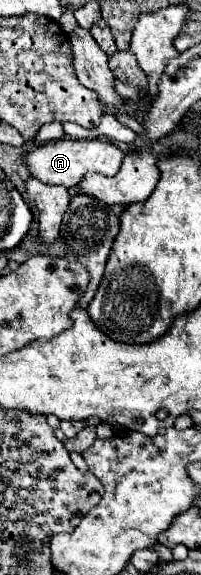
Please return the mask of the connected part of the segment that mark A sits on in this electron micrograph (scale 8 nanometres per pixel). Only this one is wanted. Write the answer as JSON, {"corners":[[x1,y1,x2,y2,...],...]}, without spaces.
{"corners":[[55,140,47,142,43,146,37,146,35,150,23,154,23,162,29,168,29,174,45,184,59,184,65,188,75,188,79,180,87,172,99,172,103,176,115,176,119,172,119,166,123,162,123,150,117,148,111,142,101,140]]}

